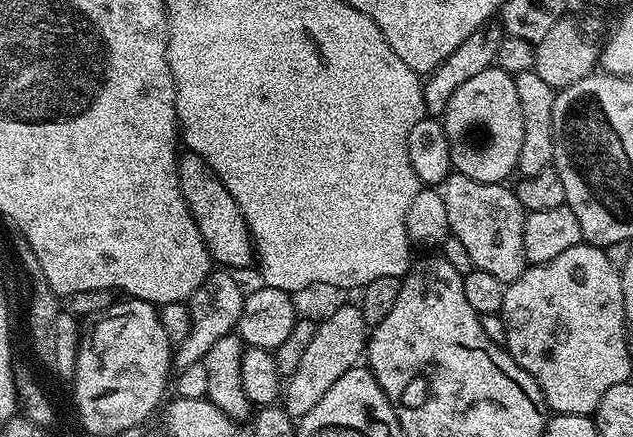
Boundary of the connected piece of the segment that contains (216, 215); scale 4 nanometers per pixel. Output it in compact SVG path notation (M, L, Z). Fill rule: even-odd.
M190 151L184 152L184 154L179 157L179 186L183 192L185 203L201 231L201 239L207 250L211 252L212 262L227 271L247 269L250 265L252 268L253 262L256 260L255 242L251 239L246 219L241 215L241 207L237 207L233 195L229 195L229 191L225 191L225 183L221 183L221 179L215 177L215 172L197 154Z

